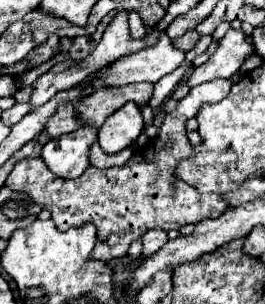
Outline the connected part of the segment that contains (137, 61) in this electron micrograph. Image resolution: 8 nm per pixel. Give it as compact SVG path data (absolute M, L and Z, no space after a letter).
M158 33L156 45L144 47L120 61L114 61L112 67L96 81L96 87L124 87L138 81L156 83L160 77L176 71L186 59L186 53L174 49L166 33Z

